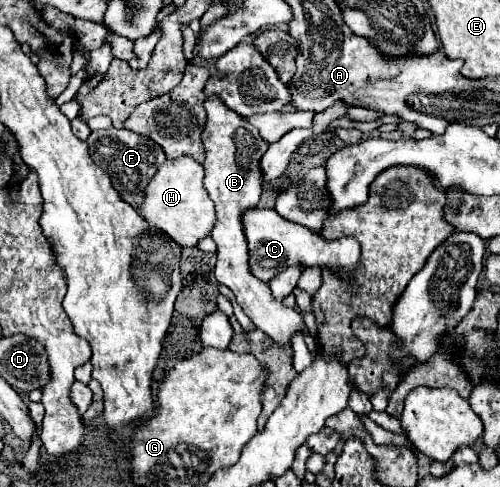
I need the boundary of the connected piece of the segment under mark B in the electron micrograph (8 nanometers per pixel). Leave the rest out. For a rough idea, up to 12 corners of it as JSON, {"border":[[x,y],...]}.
{"border":[[208,98],[204,188],[214,196],[214,276],[278,346],[310,334],[250,274],[238,214],[260,200],[268,144]]}

